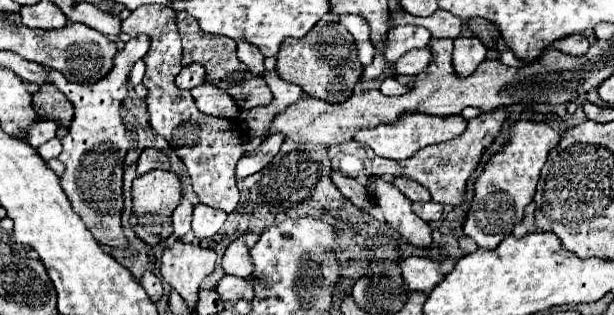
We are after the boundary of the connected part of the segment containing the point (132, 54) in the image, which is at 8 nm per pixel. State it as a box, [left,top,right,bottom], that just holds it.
[47,36,149,248]

